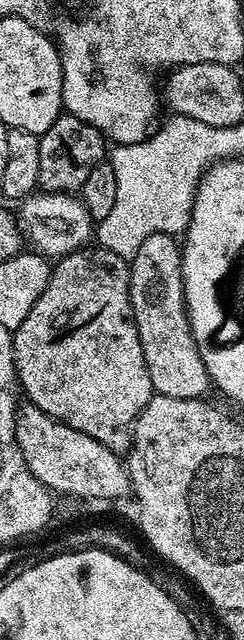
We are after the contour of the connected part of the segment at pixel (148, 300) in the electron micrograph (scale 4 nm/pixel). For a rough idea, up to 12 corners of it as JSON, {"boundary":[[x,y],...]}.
{"boundary":[[146,237],[126,298],[153,392],[210,380],[184,307],[181,244]]}

